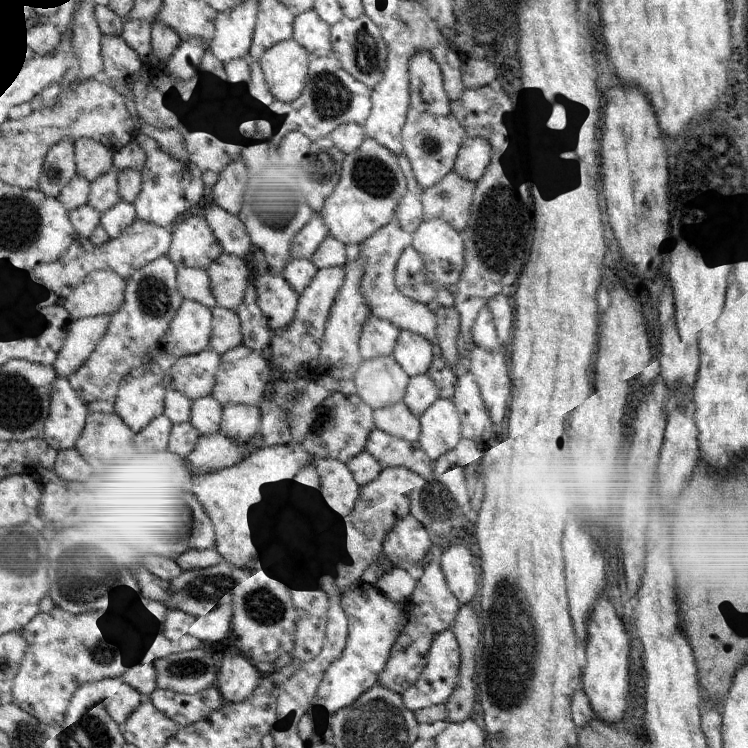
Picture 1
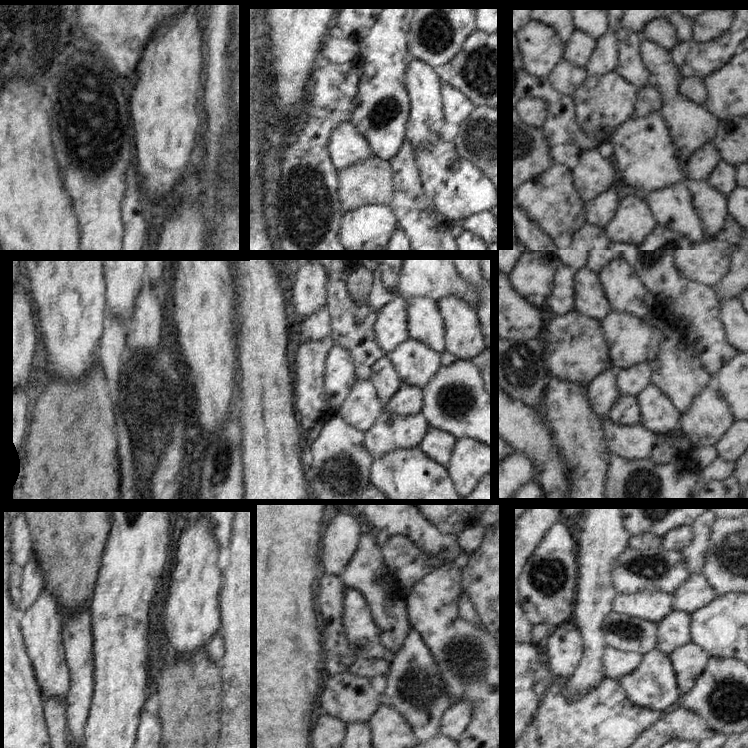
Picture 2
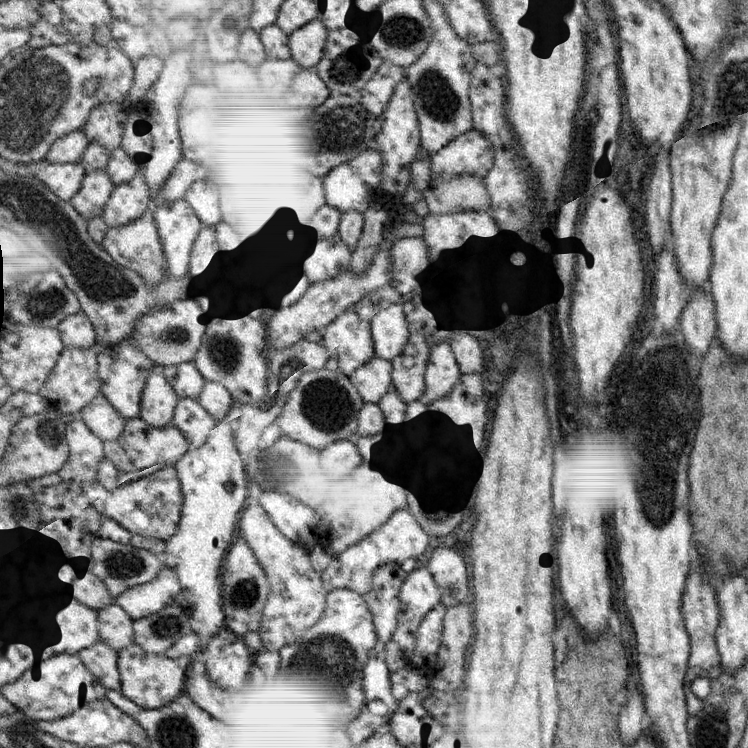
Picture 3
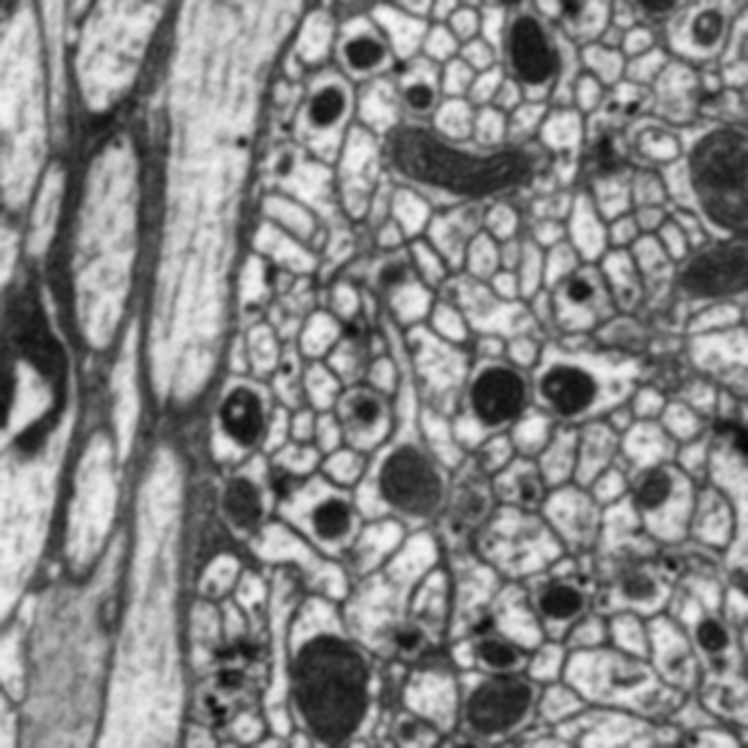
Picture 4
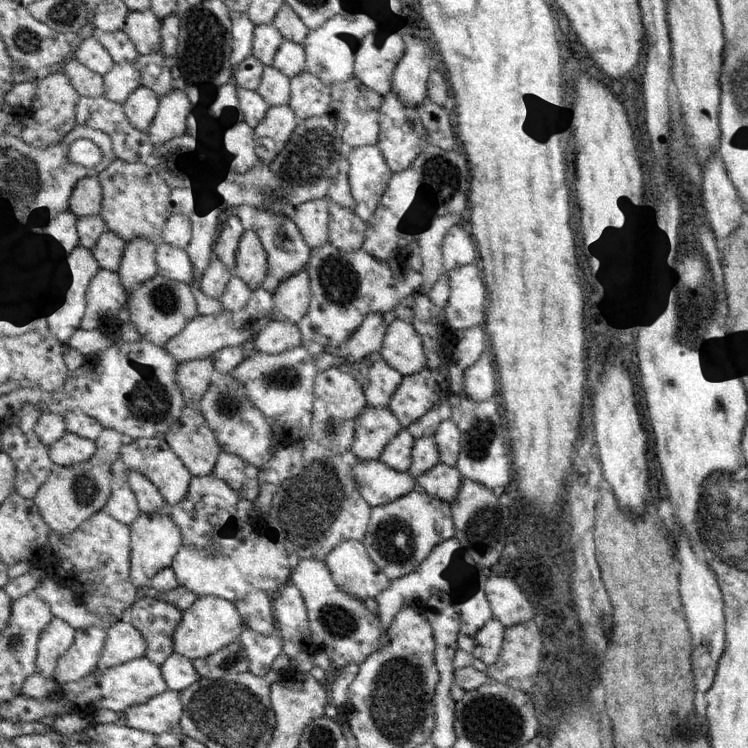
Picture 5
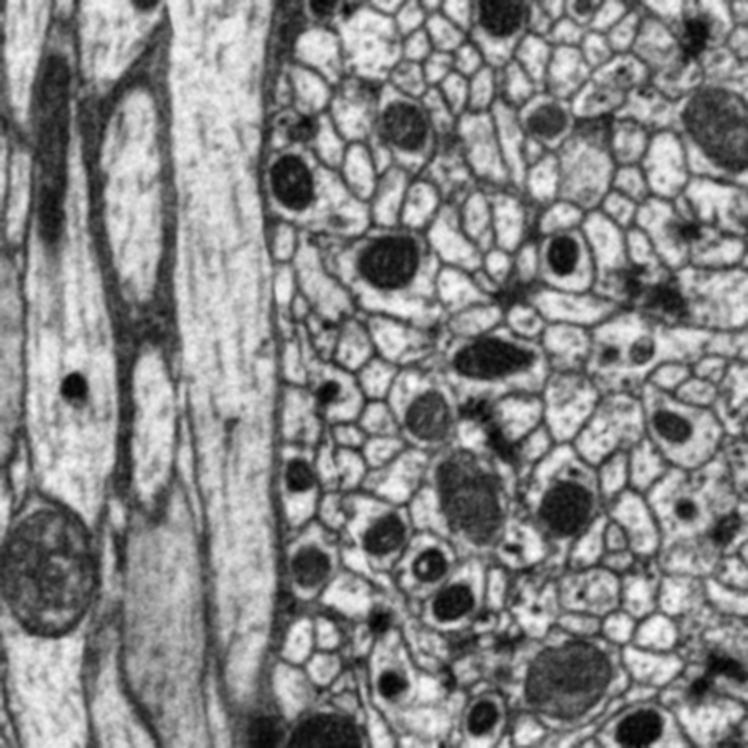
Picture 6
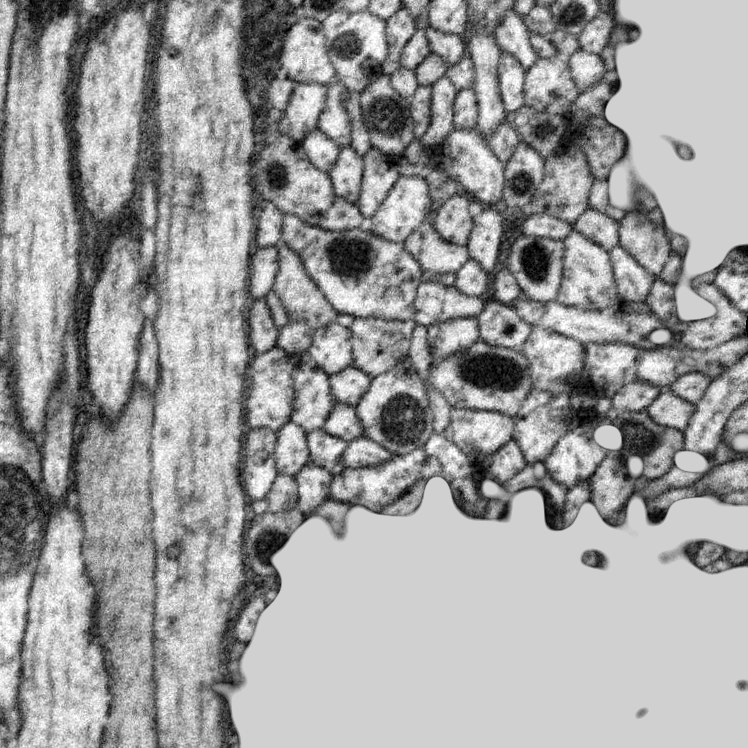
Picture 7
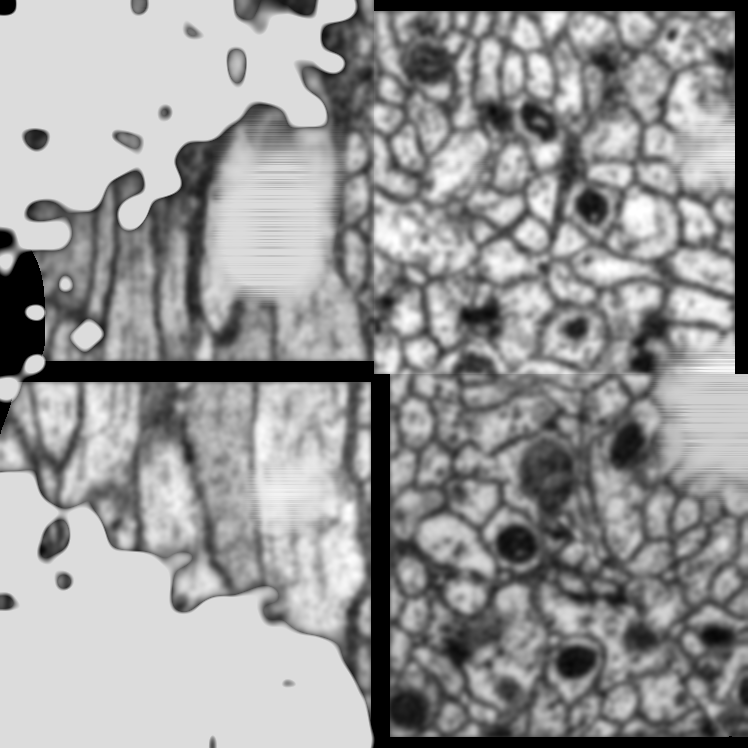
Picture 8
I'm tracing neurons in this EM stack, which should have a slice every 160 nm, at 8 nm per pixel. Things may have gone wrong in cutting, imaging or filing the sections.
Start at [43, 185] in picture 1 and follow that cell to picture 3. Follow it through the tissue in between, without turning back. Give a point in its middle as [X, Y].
[69, 149]

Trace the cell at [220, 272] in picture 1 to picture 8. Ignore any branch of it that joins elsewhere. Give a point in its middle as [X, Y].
[513, 168]

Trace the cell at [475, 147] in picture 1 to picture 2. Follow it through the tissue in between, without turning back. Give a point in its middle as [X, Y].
[348, 147]

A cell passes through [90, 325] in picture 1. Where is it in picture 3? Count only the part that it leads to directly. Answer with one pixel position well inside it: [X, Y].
[76, 333]

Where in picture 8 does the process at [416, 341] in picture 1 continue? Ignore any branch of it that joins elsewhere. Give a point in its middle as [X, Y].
[403, 308]

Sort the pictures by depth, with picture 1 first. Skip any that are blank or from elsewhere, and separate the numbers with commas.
1, 2, 3, 4, 5, 6, 7, 8

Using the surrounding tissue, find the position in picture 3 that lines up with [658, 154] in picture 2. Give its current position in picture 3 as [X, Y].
[186, 138]

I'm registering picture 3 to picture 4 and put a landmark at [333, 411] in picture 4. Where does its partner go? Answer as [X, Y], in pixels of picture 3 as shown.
[359, 409]

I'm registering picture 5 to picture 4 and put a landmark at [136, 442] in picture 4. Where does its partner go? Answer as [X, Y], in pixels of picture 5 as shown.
[583, 431]

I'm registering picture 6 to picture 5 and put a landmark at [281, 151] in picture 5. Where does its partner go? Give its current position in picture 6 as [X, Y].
[438, 127]

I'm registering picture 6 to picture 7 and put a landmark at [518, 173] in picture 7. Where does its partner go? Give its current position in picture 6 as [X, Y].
[533, 167]

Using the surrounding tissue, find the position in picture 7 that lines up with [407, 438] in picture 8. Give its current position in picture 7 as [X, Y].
[285, 475]

